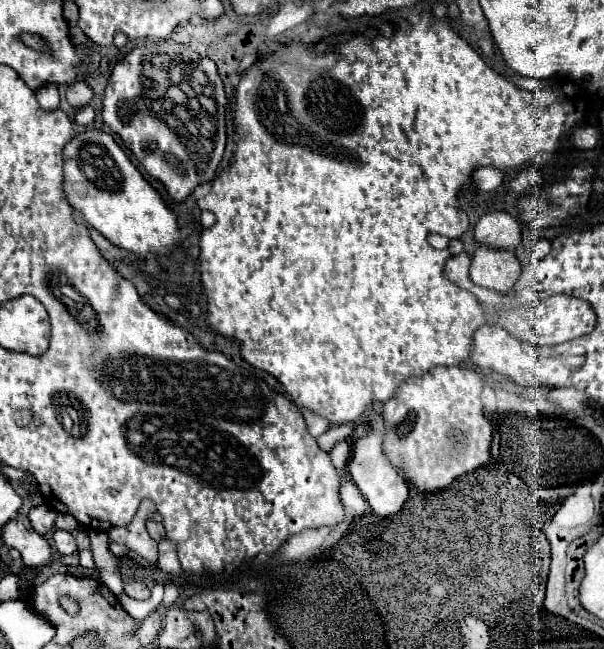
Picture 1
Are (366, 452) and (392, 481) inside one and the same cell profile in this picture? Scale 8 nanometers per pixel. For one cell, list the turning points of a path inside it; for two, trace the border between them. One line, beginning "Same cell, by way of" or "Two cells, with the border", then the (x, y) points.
Same cell, by way of (381, 468)

